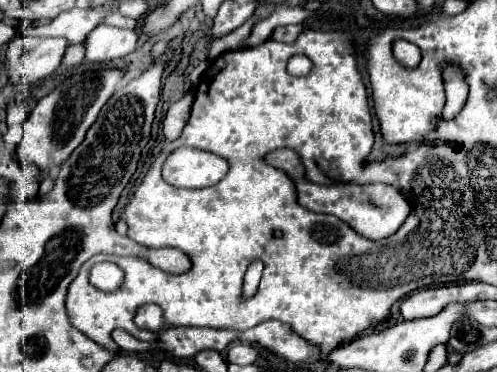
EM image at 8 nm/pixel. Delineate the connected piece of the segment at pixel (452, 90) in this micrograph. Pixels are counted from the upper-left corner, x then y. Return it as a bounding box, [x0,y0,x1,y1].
[442,63,468,121]

